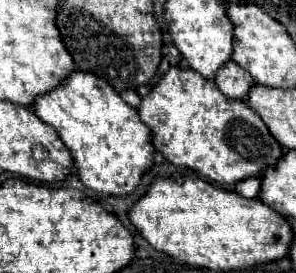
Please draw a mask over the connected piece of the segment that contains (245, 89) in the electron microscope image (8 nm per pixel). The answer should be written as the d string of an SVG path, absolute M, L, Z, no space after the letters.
M228 61L216 75L214 83L218 85L218 89L224 95L230 95L232 99L246 99L250 89L254 87L254 79L252 75L248 75L248 71L244 71L240 65L236 65L234 61Z

